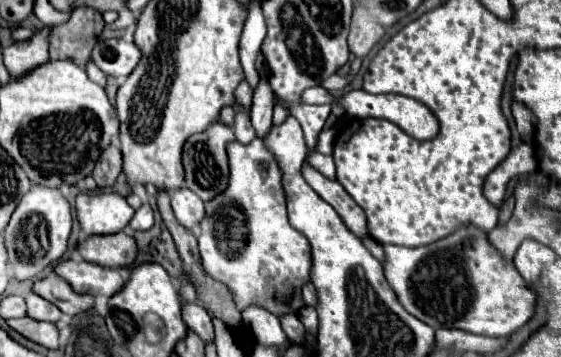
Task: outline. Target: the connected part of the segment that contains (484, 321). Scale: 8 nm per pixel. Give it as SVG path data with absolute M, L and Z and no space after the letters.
M460 226L450 236L420 248L406 246L386 246L384 274L394 288L400 304L418 320L432 328L460 328L472 334L484 336L510 336L514 330L524 326L536 308L536 292L524 282L513 261L507 261L488 242L484 230L474 226Z

